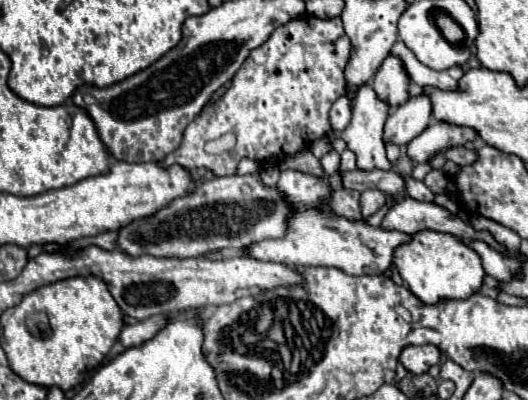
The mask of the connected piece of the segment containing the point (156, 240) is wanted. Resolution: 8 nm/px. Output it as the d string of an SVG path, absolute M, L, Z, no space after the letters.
M232 175L232 177L214 177L200 185L196 193L190 193L182 199L176 199L168 207L160 209L156 215L148 219L138 219L120 229L118 245L132 257L138 255L154 255L154 257L198 257L216 249L238 249L246 247L246 243L254 243L254 239L270 239L282 235L282 223L286 223L286 203L282 203L282 195L278 191L266 187L258 175Z

